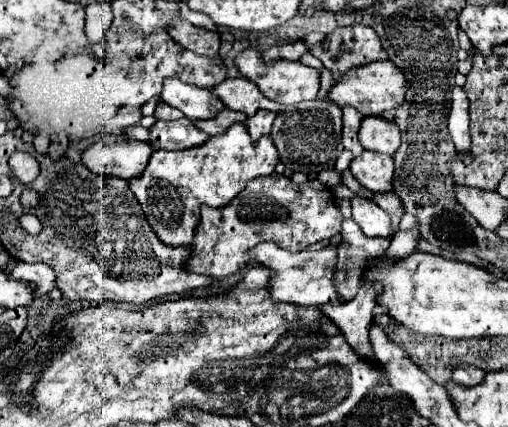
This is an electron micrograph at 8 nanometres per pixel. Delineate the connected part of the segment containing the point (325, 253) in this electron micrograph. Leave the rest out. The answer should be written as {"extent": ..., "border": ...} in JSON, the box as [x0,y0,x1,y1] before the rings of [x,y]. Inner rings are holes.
{"extent":[251,242,341,306],"border":[[[263,242],[251,252],[251,258],[259,264],[265,264],[271,270],[271,296],[279,302],[291,302],[299,306],[323,306],[323,304],[341,304],[341,296],[335,290],[335,268],[337,268],[337,246],[325,246],[319,252],[303,250],[289,252],[279,248],[273,242]]]}

